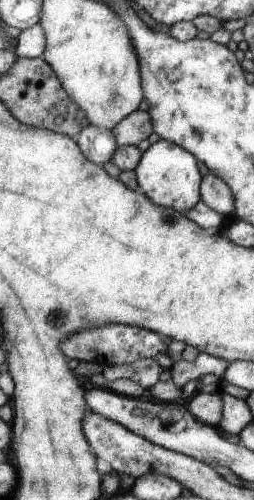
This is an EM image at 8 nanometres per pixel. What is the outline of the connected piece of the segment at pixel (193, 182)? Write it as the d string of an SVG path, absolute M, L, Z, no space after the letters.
M160 140L150 145L142 157L139 168L135 170L137 183L143 194L155 205L184 213L202 200L199 190L202 188L203 177L200 175L198 159L194 154L190 154L175 142Z

